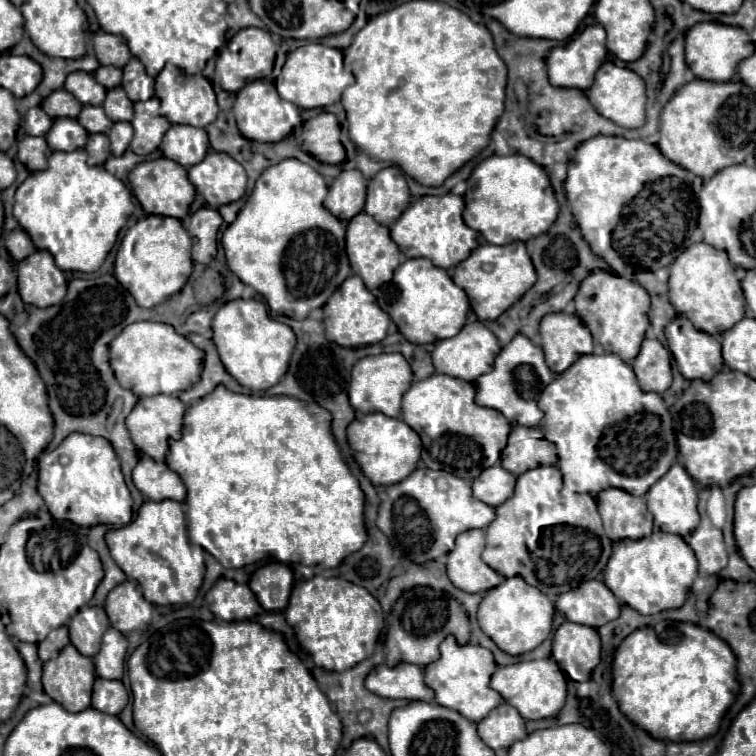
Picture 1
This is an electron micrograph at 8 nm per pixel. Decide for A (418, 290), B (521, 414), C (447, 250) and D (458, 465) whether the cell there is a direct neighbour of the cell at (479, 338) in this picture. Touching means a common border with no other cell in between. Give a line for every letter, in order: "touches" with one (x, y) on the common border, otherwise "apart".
A: touches (453, 335)
B: touches (491, 367)
C: apart
D: touches (455, 377)

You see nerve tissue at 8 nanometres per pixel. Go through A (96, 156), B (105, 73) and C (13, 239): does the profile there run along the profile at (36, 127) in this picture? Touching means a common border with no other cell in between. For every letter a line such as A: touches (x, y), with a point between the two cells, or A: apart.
A: apart
B: apart
C: apart

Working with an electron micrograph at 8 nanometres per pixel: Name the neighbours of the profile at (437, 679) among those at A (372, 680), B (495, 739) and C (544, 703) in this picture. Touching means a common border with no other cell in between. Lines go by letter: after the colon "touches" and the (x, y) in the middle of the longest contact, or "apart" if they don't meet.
A: touches (428, 685)
B: touches (489, 713)
C: touches (492, 687)

